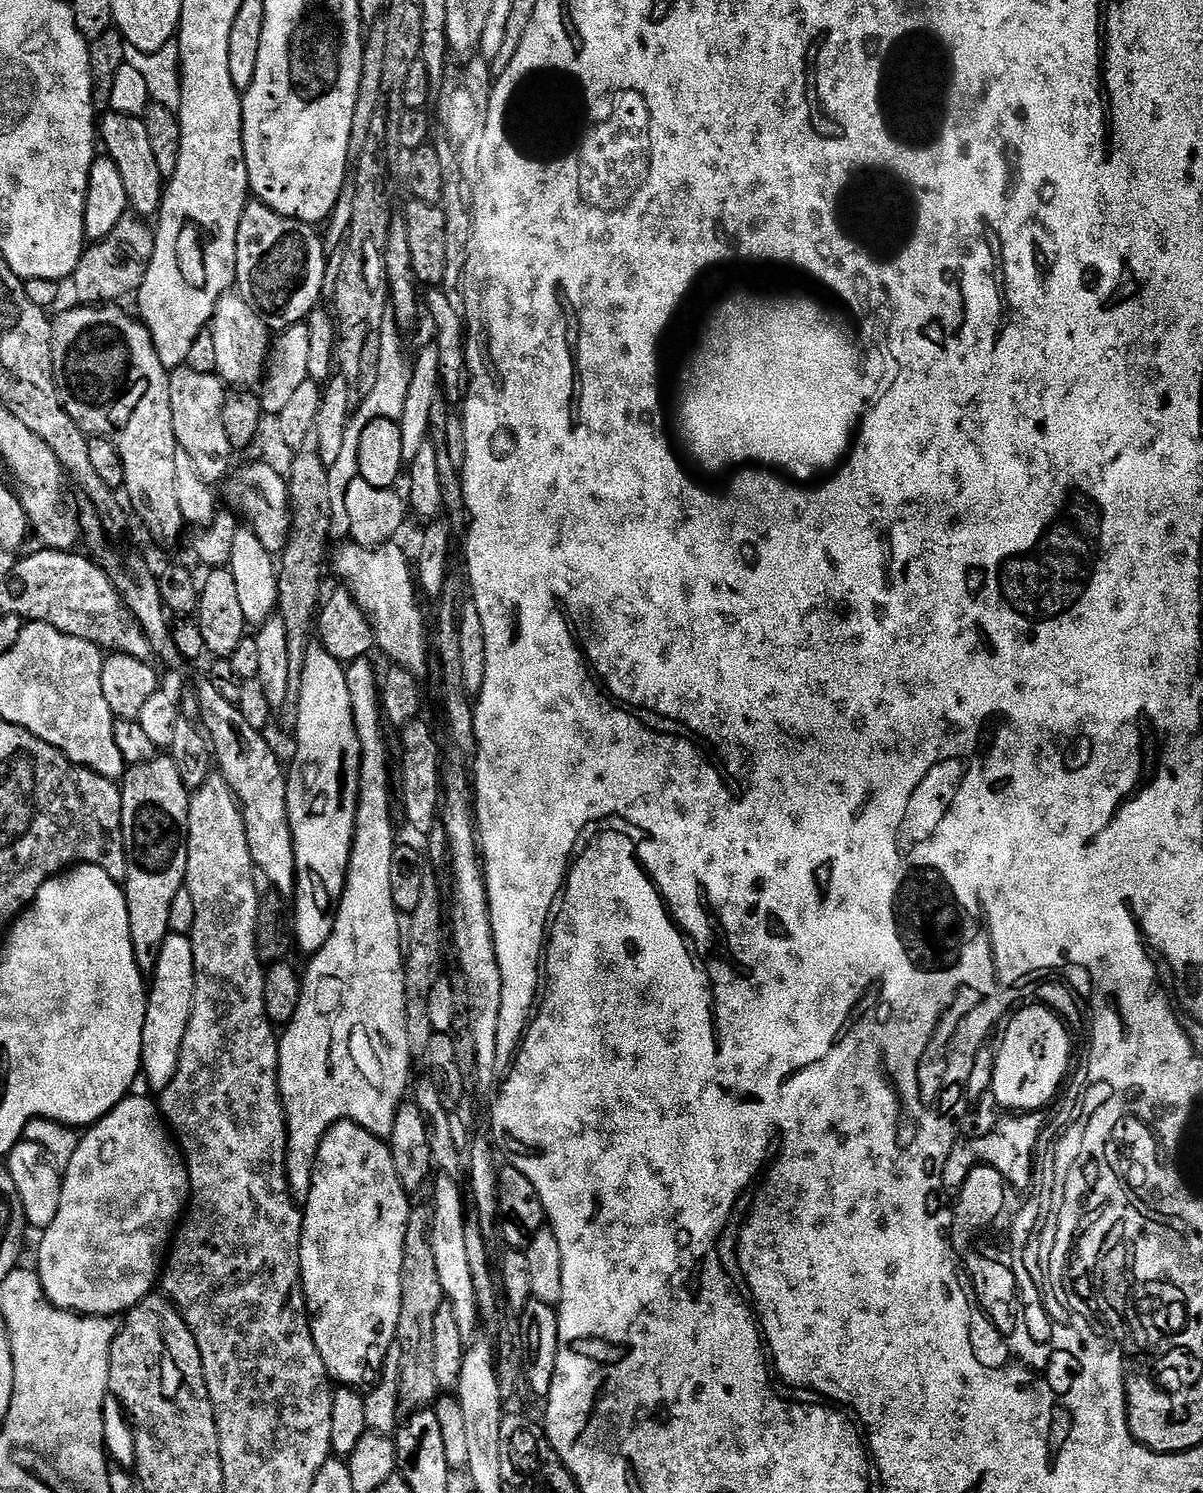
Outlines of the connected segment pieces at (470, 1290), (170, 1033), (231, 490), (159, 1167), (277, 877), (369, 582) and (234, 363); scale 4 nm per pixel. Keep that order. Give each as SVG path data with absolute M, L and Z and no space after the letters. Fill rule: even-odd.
M443 1174L437 1175L435 1177L434 1183L431 1185L432 1188L432 1196L433 1200L430 1201L430 1207L432 1209L432 1245L434 1246L434 1262L436 1265L438 1265L438 1279L442 1282L442 1290L444 1291L446 1302L449 1304L452 1309L454 1310L454 1318L458 1321L458 1326L460 1327L460 1333L465 1338L471 1337L471 1332L477 1330L478 1328L478 1312L476 1310L476 1304L475 1304L475 1294L474 1294L474 1285L473 1285L473 1279L470 1276L470 1269L469 1269L469 1262L466 1259L466 1253L465 1253L465 1233L464 1233L464 1224L466 1219L466 1211L464 1212L464 1200L466 1204L466 1198L460 1194L460 1188L458 1185L456 1185L457 1179L452 1176L445 1176Z
M169 935L162 942L162 950L158 954L156 969L150 974L148 993L148 1009L142 1030L142 1073L149 1080L153 1093L159 1094L174 1082L174 1074L178 1070L178 1058L182 1050L182 1038L186 1038L186 1026L190 1022L192 995L194 994L194 950L188 936Z
M248 464L241 472L233 471L228 484L228 500L241 517L245 516L247 527L255 532L258 542L273 554L283 552L288 545L288 534L292 531L288 481L285 473L272 464Z
M129 1095L113 1112L107 1112L96 1124L91 1125L79 1137L79 1144L68 1168L62 1172L62 1198L58 1202L58 1214L54 1222L43 1229L40 1240L40 1253L36 1256L35 1271L40 1278L40 1288L44 1296L56 1308L64 1312L74 1312L82 1316L114 1316L127 1314L138 1302L142 1302L157 1287L162 1272L162 1257L174 1236L174 1229L183 1217L189 1203L192 1187L188 1181L188 1165L158 1107L157 1101L149 1097Z
M205 678L195 687L201 707L199 723L212 745L214 764L219 775L223 776L236 795L246 826L246 842L250 846L252 863L266 874L275 895L291 897L296 890L296 859L288 821L288 778L285 765L280 765L279 758L264 741L265 733L250 726L250 722L242 718L240 705L230 702L230 698L222 698L222 694L214 690L211 679Z
M344 542L331 553L330 568L352 593L359 606L368 615L377 649L389 656L391 663L404 668L410 675L420 678L428 668L430 630L424 626L424 616L416 605L418 584L410 556L399 548L399 543L380 544L377 548L363 548L361 544ZM336 552L336 553L335 553ZM345 580L345 581L344 581Z
M239 294L223 296L212 316L210 331L218 362L216 372L225 385L256 386L266 371L270 351L270 329ZM256 384L256 385L252 385Z

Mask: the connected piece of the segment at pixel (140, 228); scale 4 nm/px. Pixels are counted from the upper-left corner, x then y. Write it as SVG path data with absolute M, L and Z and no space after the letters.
M125 214L106 234L106 238L89 243L84 249L84 257L78 262L70 277L70 284L76 287L76 296L84 306L108 306L120 302L123 296L139 293L144 285L146 270L152 261L156 233L148 228L143 219L135 214Z

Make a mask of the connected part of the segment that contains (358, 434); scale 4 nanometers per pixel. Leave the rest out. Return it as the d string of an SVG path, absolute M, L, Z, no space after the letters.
M385 327L379 333L378 345L380 353L376 356L376 371L370 387L367 389L364 401L355 405L354 411L346 422L346 434L342 441L342 451L334 461L334 466L328 468L330 478L330 536L333 541L340 542L348 536L350 530L350 518L346 515L346 490L350 490L350 482L360 479L358 470L358 438L362 438L362 430L370 426L375 420L400 421L403 414L403 406L406 401L407 386L410 371L409 357L404 357L404 348L400 345L401 333L395 327Z

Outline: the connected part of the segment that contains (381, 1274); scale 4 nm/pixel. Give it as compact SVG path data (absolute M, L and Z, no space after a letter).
M340 1120L322 1138L316 1151L316 1165L312 1171L312 1185L308 1200L302 1206L302 1238L300 1239L300 1281L304 1287L304 1306L308 1310L308 1321L314 1338L314 1346L318 1346L318 1354L322 1354L322 1362L326 1366L329 1377L337 1385L357 1390L367 1390L380 1378L384 1366L384 1355L396 1342L398 1330L398 1314L402 1314L402 1250L406 1242L406 1226L410 1211L409 1193L405 1192L398 1178L398 1170L394 1170L392 1151L381 1137L370 1134L362 1126L349 1120Z

